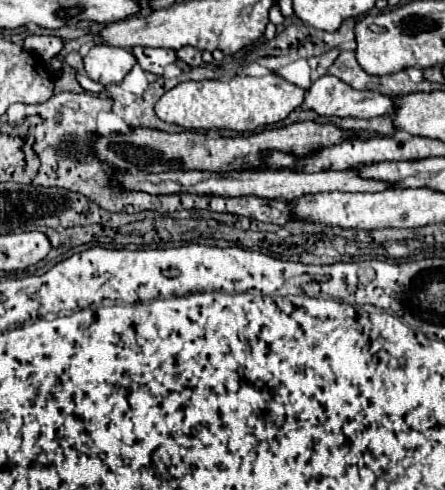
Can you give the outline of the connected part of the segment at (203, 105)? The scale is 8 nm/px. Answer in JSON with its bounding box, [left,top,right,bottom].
[156,73,304,133]

